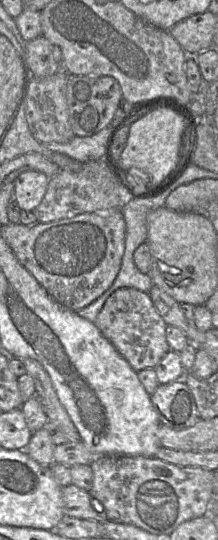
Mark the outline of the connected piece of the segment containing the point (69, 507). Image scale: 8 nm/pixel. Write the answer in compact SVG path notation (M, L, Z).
M75 485L61 487L62 506L65 516L93 520L98 523L107 521L101 504L89 492Z

